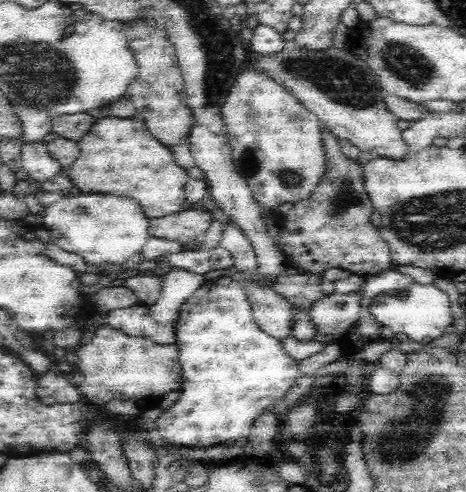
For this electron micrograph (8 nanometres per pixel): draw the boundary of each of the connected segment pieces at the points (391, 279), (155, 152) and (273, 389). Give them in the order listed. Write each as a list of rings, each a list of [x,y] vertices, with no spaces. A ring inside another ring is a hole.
[[[388,270],[382,274],[364,276],[358,291],[360,291],[362,298],[373,300],[376,297],[405,292],[412,282],[413,280],[409,275]]]
[[[104,118],[78,142],[78,160],[64,170],[80,194],[112,194],[134,198],[148,218],[162,218],[188,209],[184,186],[188,171],[174,162],[172,152],[160,144],[140,120]]]
[[[225,276],[204,280],[202,286],[182,304],[174,324],[178,362],[182,369],[178,400],[157,418],[152,418],[167,444],[186,449],[208,449],[246,440],[256,417],[263,410],[274,409],[296,379],[302,376],[298,361],[286,354],[282,343],[256,325],[250,306],[240,281]]]

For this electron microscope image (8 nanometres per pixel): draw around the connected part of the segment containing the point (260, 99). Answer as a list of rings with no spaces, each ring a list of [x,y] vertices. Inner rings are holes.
[[[245,64],[237,76],[220,109],[231,148],[231,159],[236,172],[247,180],[260,208],[274,213],[275,209],[284,203],[294,204],[308,198],[325,173],[326,159],[321,122],[282,84],[278,84],[269,74],[258,70],[254,65]]]

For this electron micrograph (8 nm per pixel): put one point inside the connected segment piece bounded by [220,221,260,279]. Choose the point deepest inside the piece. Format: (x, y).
(233, 240)

